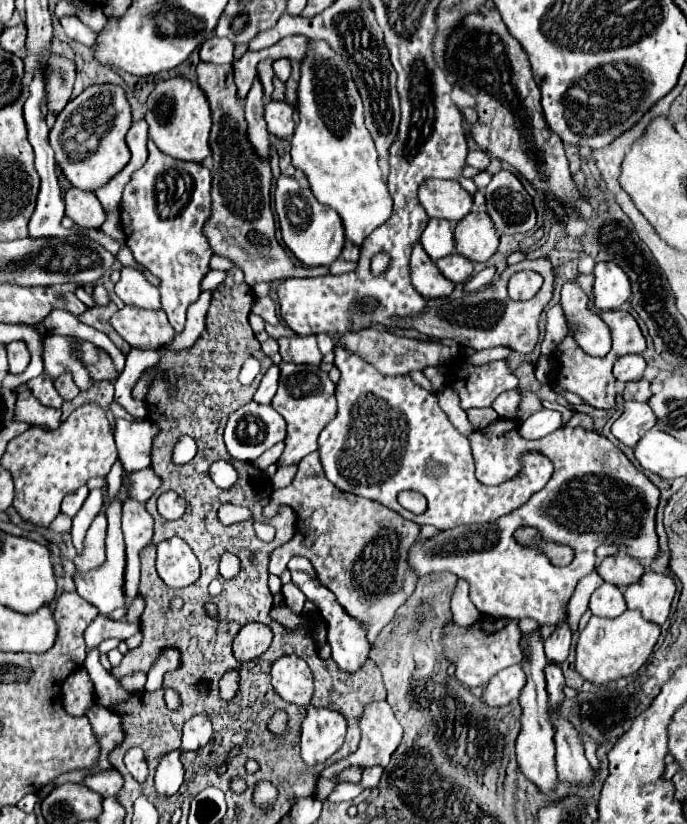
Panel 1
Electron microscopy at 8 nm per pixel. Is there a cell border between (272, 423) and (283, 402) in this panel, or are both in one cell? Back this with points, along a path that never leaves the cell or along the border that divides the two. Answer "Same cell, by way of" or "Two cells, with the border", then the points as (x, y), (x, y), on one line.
Two cells, with the border (253, 464), (270, 447), (273, 447), (276, 443), (284, 442), (287, 435), (286, 420), (271, 404)

